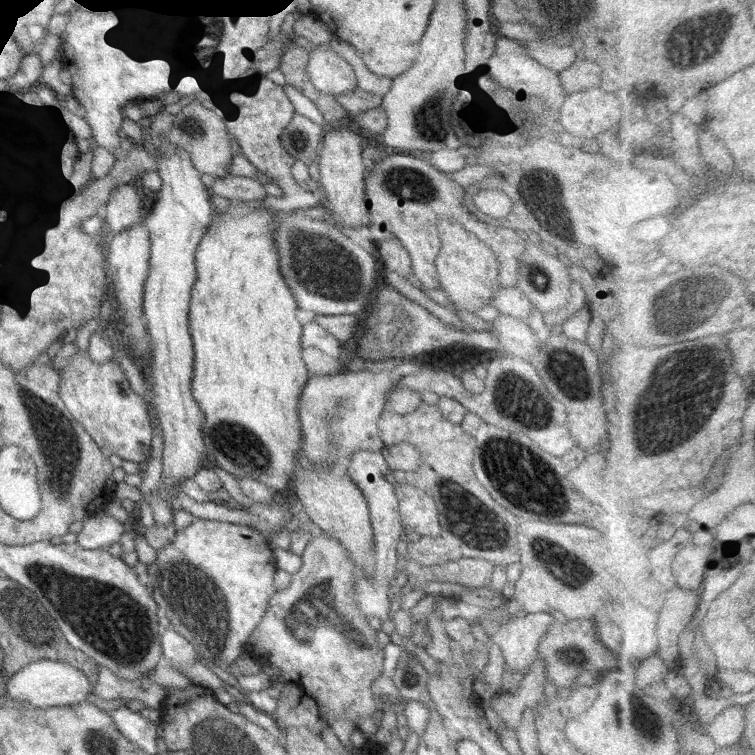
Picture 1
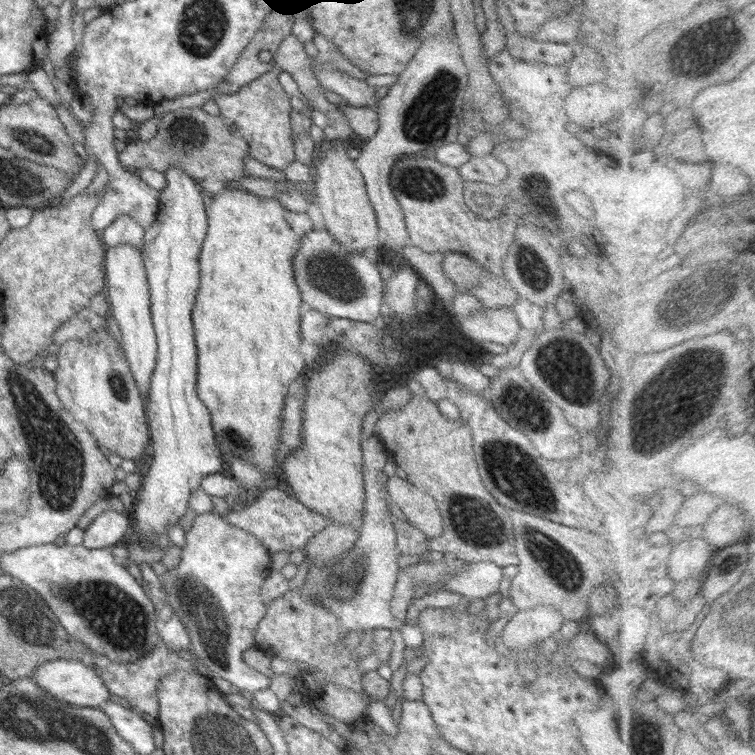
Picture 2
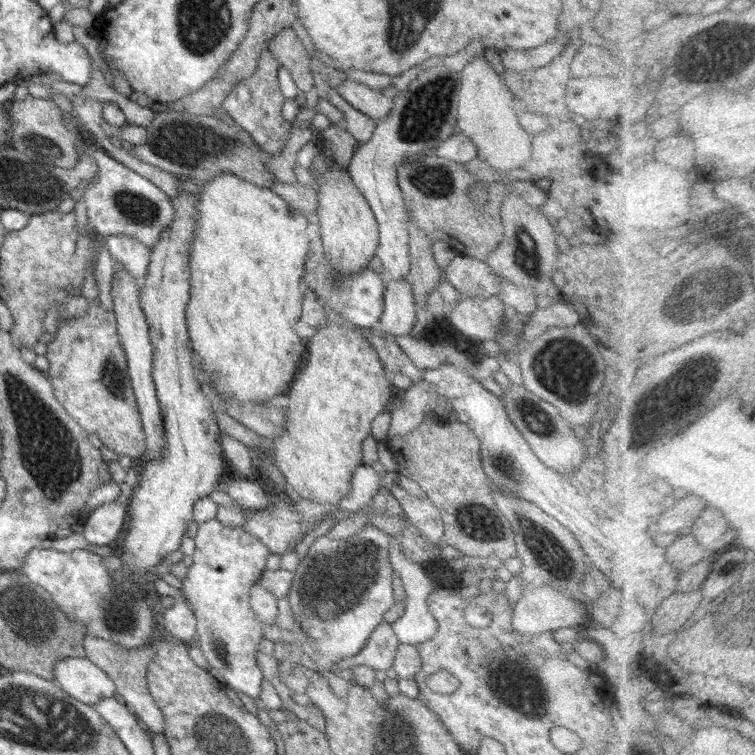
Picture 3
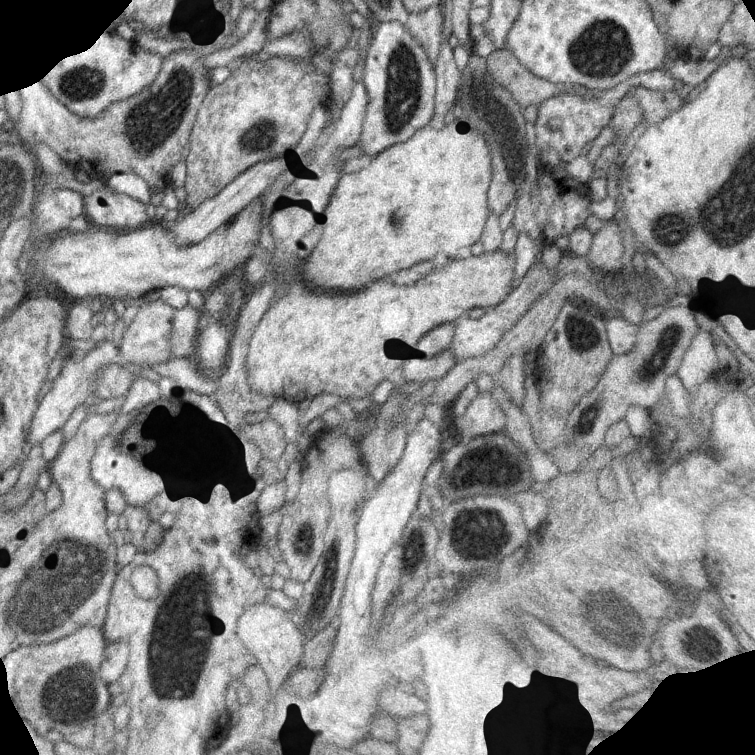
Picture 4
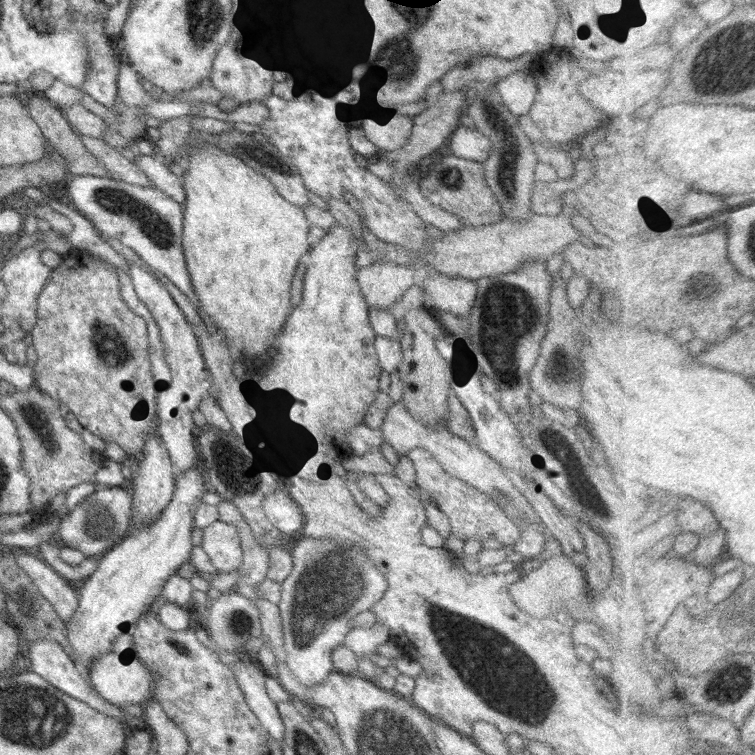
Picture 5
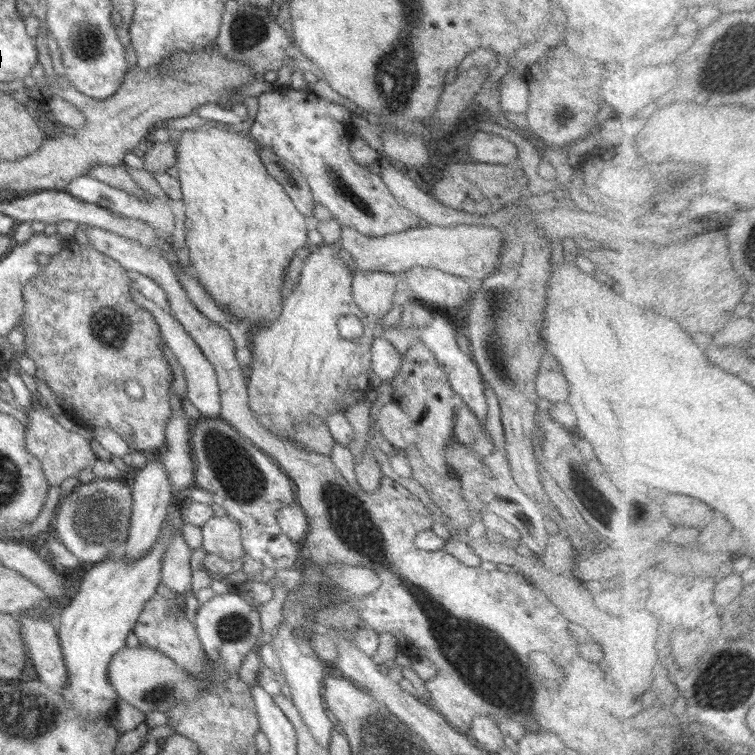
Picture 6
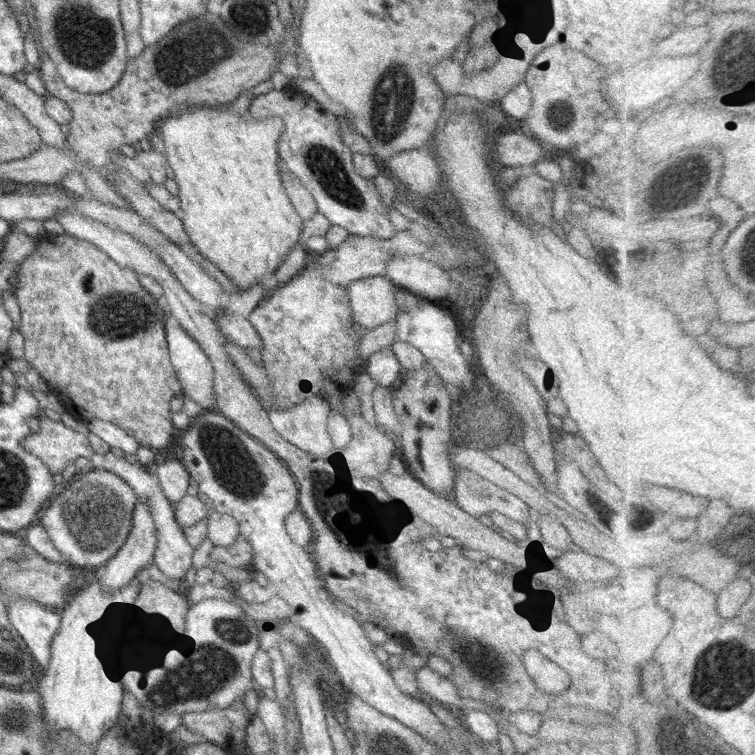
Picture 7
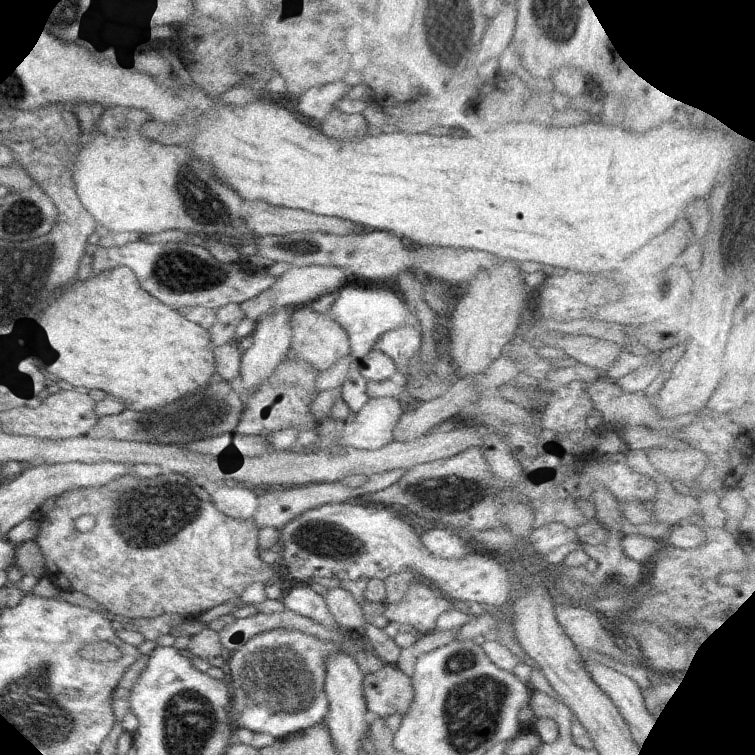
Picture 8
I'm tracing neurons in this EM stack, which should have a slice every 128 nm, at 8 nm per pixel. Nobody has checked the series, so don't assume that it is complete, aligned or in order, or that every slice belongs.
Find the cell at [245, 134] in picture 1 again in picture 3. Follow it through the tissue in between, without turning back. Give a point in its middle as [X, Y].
[256, 103]

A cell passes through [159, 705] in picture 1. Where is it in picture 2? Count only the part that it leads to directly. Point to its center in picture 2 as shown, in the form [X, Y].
[137, 681]

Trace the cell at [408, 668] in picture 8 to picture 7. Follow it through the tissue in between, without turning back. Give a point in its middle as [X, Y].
[275, 611]

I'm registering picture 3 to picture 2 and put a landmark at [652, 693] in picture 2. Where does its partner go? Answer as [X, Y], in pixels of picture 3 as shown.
[652, 693]

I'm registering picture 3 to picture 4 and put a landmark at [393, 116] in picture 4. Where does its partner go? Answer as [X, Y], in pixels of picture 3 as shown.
[158, 234]

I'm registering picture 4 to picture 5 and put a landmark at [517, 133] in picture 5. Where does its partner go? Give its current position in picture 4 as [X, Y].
[659, 377]

